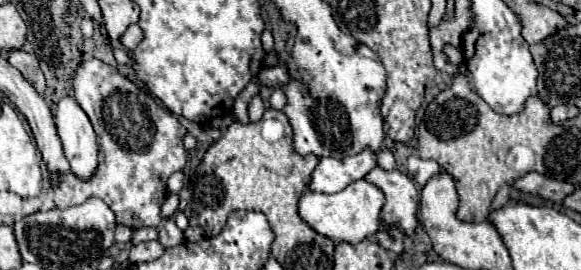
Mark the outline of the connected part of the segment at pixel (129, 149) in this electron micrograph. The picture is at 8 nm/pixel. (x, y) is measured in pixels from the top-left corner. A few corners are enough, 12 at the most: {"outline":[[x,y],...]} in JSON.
{"outline":[[99,59],[79,65],[103,161],[59,173],[55,205],[99,197],[117,223],[157,227],[187,129]]}

